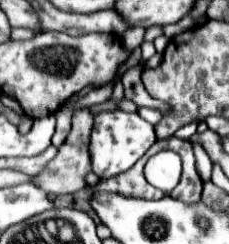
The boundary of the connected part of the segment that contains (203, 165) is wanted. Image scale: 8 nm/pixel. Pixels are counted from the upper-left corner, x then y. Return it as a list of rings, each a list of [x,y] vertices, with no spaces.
[[[192,143],[194,145],[194,155],[196,155],[196,167],[198,167],[198,173],[202,175],[204,181],[210,179],[210,171],[212,171],[212,161],[210,157],[206,155],[204,147],[200,147],[200,143]]]

